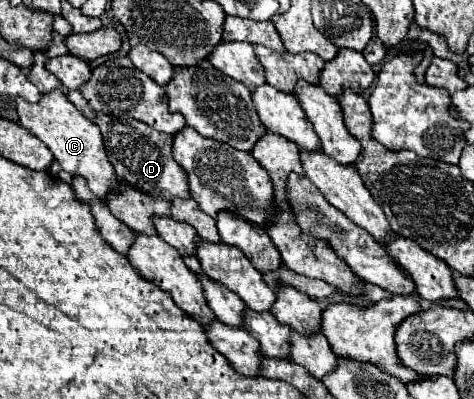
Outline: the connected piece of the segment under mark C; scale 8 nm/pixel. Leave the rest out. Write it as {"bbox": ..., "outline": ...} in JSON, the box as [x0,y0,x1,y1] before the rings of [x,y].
{"bbox":[16,90,118,200],"outline":[[[50,90],[50,92],[42,94],[40,102],[26,102],[24,98],[18,96],[16,112],[18,112],[20,124],[52,150],[54,158],[60,162],[60,166],[66,172],[70,172],[72,176],[86,178],[90,190],[96,196],[100,196],[104,200],[104,194],[108,194],[108,190],[116,188],[118,180],[116,180],[112,164],[106,158],[100,128],[76,110],[76,106],[66,98],[66,94],[62,90]]]}

